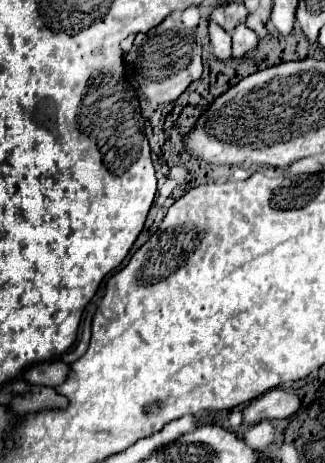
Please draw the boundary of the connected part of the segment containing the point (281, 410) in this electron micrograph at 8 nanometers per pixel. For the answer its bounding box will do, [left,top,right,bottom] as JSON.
[244,389,302,425]

